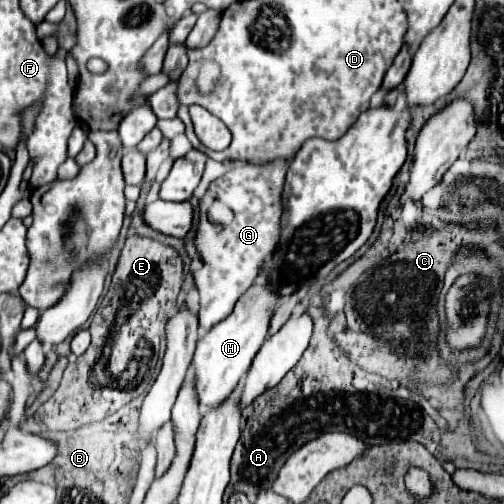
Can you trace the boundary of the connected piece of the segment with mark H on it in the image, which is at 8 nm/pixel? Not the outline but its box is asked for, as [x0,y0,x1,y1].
[192,278,280,410]

